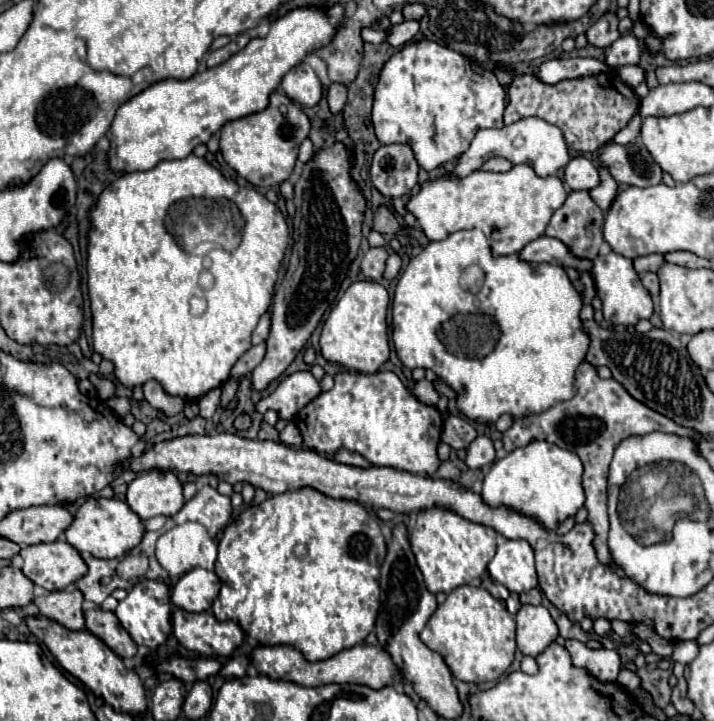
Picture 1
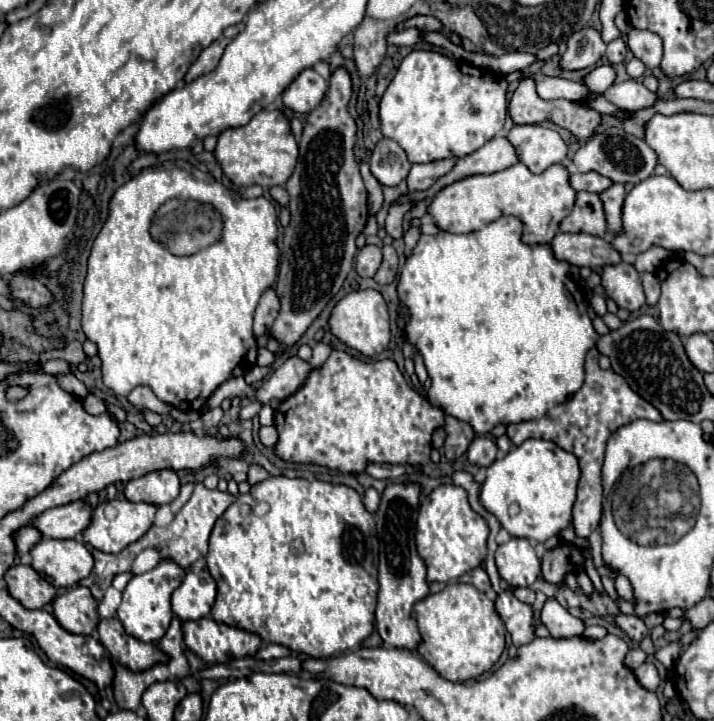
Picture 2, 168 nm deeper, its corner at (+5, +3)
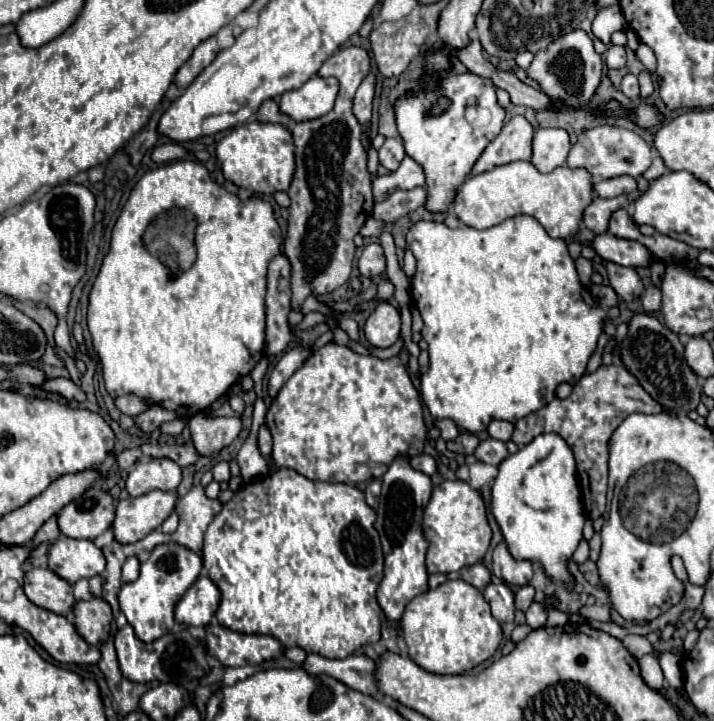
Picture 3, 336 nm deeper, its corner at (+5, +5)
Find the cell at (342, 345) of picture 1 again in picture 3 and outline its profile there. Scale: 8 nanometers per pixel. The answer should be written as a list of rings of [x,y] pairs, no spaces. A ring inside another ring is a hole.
[[[380,303],[366,319],[364,335],[374,347],[390,347],[400,337],[400,313],[390,303]]]

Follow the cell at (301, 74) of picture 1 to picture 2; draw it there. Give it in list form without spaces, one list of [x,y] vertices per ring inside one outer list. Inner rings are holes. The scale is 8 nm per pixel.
[[[306,69],[284,91],[282,101],[284,107],[292,109],[294,113],[310,113],[312,109],[316,109],[316,105],[320,105],[326,91],[328,91],[326,79],[312,69]]]

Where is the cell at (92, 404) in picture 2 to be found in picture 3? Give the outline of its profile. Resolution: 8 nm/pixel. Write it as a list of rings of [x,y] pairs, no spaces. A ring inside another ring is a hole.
[[[48,379],[48,381],[44,381],[44,385],[42,385],[44,389],[48,389],[48,391],[54,391],[54,393],[60,393],[62,397],[66,397],[66,399],[74,399],[74,401],[86,401],[86,393],[72,381],[72,379]]]

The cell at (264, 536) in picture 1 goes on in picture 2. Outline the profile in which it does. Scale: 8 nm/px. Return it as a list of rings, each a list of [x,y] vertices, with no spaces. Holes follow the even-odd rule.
[[[276,475],[276,477],[268,477],[258,485],[252,485],[250,493],[246,495],[238,495],[238,499],[222,513],[222,517],[216,521],[212,533],[210,533],[210,549],[206,555],[208,561],[208,571],[212,573],[216,585],[218,585],[218,597],[216,603],[212,607],[212,617],[216,623],[224,623],[236,629],[244,629],[250,633],[260,635],[266,643],[278,643],[278,645],[286,645],[292,651],[300,651],[306,653],[314,659],[330,659],[332,655],[340,655],[350,651],[352,647],[358,647],[366,637],[370,637],[372,629],[374,629],[374,609],[376,609],[376,595],[378,595],[378,537],[376,537],[376,529],[374,529],[374,515],[366,511],[362,497],[346,485],[334,485],[334,483],[326,483],[326,481],[306,481],[300,477],[286,477],[286,475]],[[258,501],[266,501],[270,505],[270,511],[266,515],[256,515],[250,513],[248,517],[240,515],[240,505],[248,503],[250,507],[256,507]],[[300,539],[302,541],[302,551],[294,553],[292,551],[292,543]]]

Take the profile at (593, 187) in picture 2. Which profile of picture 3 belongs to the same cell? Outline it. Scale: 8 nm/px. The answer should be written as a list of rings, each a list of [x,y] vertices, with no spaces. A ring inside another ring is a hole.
[[[612,177],[612,179],[596,179],[594,181],[594,193],[598,197],[618,197],[632,193],[636,189],[634,177]]]

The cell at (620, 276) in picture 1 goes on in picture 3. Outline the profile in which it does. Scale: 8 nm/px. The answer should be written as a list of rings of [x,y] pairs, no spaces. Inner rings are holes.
[[[608,263],[606,269],[608,269],[610,287],[616,291],[616,295],[622,301],[634,301],[642,295],[644,285],[634,267],[620,267],[616,263]]]

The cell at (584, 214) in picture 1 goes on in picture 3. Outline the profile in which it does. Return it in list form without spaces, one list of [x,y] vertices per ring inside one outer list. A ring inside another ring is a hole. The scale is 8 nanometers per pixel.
[[[620,195],[614,199],[594,197],[592,203],[582,213],[582,225],[586,229],[590,229],[592,233],[606,233],[608,231],[608,219],[610,219],[612,211],[616,211],[616,207],[626,207],[626,205],[628,205],[626,195]]]

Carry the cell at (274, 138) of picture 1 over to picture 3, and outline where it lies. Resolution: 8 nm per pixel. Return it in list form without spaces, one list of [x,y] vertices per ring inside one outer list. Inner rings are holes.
[[[248,121],[230,129],[216,145],[216,155],[222,165],[226,181],[236,183],[242,189],[256,191],[260,195],[272,195],[274,191],[286,191],[294,175],[294,141],[292,133],[280,123]]]

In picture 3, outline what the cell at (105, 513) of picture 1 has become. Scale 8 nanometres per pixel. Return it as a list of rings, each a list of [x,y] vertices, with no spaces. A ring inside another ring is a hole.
[[[150,491],[140,497],[128,497],[118,501],[112,533],[118,543],[136,543],[150,531],[162,525],[162,521],[172,513],[176,493]]]

